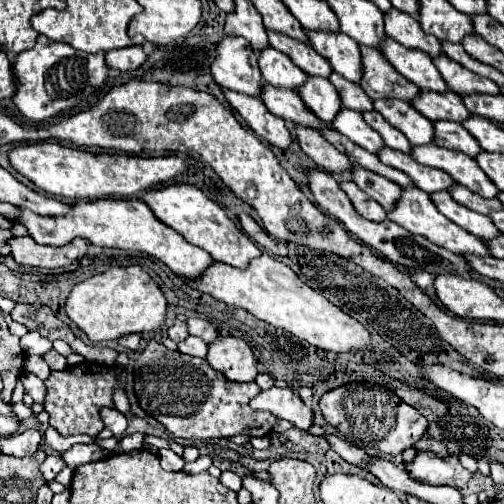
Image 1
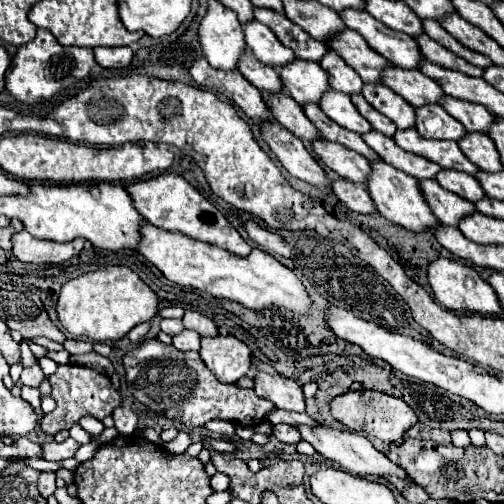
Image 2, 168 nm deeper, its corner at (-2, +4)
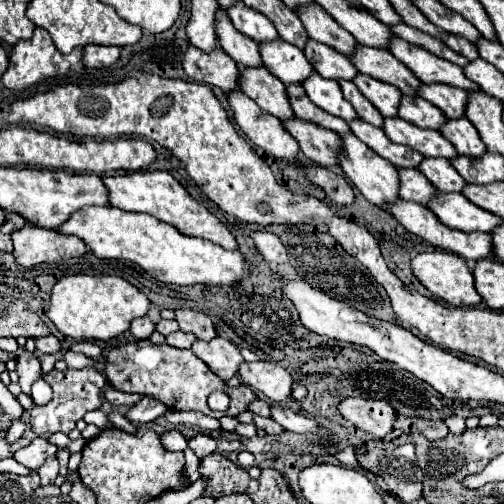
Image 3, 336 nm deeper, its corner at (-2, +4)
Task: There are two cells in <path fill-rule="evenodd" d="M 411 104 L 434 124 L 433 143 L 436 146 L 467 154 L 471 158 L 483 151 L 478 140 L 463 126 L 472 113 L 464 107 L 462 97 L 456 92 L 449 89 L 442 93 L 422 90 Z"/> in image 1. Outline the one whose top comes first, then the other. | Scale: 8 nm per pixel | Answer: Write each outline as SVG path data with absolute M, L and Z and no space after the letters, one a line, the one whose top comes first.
M449 89L442 93L422 90L411 104L432 123L449 120L463 124L472 116L464 107L462 97Z
M440 120L433 124L435 129L433 143L436 146L467 154L471 158L475 158L483 151L478 140L464 128L463 124L449 120Z

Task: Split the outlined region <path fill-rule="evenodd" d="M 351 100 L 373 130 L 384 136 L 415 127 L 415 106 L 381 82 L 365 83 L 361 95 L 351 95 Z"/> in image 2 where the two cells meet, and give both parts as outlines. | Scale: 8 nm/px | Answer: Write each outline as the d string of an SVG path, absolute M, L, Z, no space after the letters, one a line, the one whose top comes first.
M381 82L365 83L361 95L381 115L388 117L397 129L415 127L415 106Z
M351 95L351 100L361 116L364 116L373 130L382 132L384 136L392 137L397 132L395 124L388 117L381 115L362 95Z

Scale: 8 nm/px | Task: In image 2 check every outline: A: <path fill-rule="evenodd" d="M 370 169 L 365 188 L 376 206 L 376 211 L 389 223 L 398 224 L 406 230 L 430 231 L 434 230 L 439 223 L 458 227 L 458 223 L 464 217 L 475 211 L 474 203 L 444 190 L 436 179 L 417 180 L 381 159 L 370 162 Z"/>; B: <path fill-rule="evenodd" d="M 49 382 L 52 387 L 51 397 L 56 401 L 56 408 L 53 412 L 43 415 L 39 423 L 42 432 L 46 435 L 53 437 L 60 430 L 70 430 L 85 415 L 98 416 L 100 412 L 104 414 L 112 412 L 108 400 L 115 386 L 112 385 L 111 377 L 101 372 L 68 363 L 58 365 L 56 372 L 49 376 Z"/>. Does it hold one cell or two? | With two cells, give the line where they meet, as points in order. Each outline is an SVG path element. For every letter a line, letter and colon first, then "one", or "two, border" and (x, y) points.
A: two, border (419, 180), (418, 185), (422, 191), (423, 199), (439, 222)
B: one

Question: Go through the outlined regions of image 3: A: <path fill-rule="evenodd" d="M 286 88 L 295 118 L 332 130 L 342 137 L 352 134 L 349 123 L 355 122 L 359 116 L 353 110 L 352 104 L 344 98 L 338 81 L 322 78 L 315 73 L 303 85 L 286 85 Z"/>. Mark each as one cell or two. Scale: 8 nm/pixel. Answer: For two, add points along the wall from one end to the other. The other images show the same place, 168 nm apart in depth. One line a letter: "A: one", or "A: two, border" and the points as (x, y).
A: two, border (303, 85), (305, 93), (319, 107), (324, 111), (341, 117), (348, 123)

